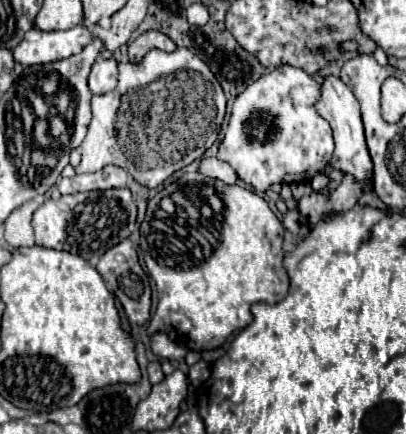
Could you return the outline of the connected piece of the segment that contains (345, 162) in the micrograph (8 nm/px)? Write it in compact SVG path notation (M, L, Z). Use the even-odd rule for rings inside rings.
M326 76L324 82L320 84L320 98L318 98L316 108L318 108L318 114L330 122L332 132L334 132L336 150L332 156L332 166L342 170L342 172L348 172L360 180L366 180L370 170L372 170L372 160L370 160L366 140L364 140L360 106L358 106L358 100L354 98L354 94L350 92L350 88L340 78Z

